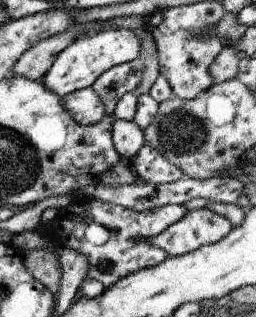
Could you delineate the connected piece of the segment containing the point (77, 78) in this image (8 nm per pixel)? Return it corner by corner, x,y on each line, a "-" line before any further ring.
112,28
93,35
82,36
57,54
52,66
43,76
42,82
50,91
63,97
77,90
91,87
94,81
107,70
138,59
140,50
140,40
130,29

